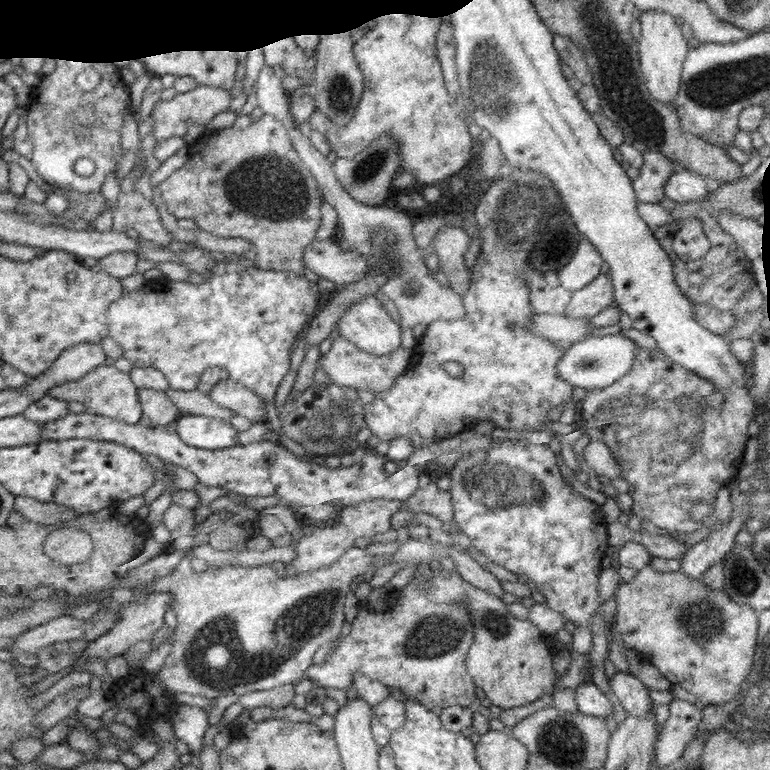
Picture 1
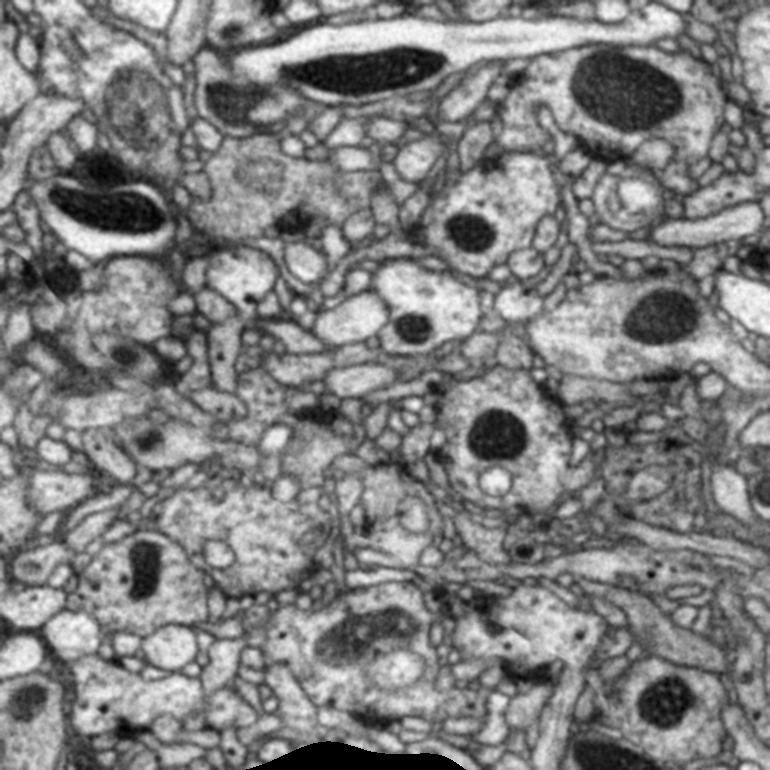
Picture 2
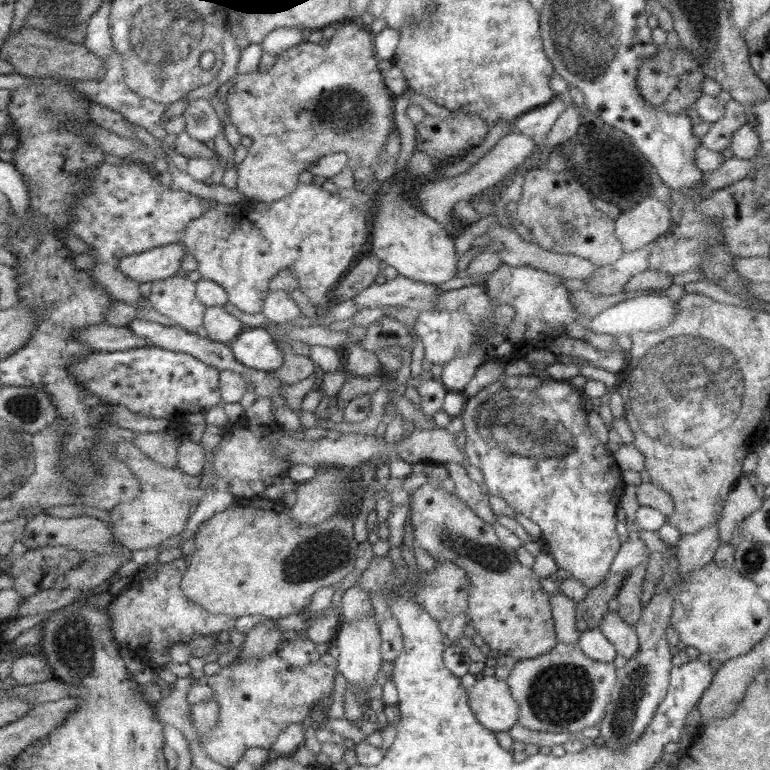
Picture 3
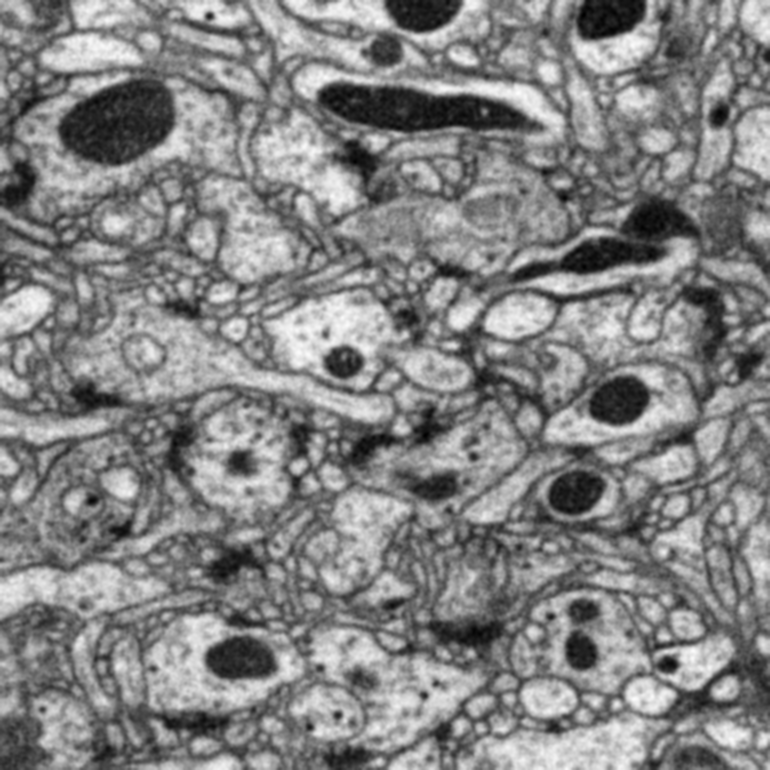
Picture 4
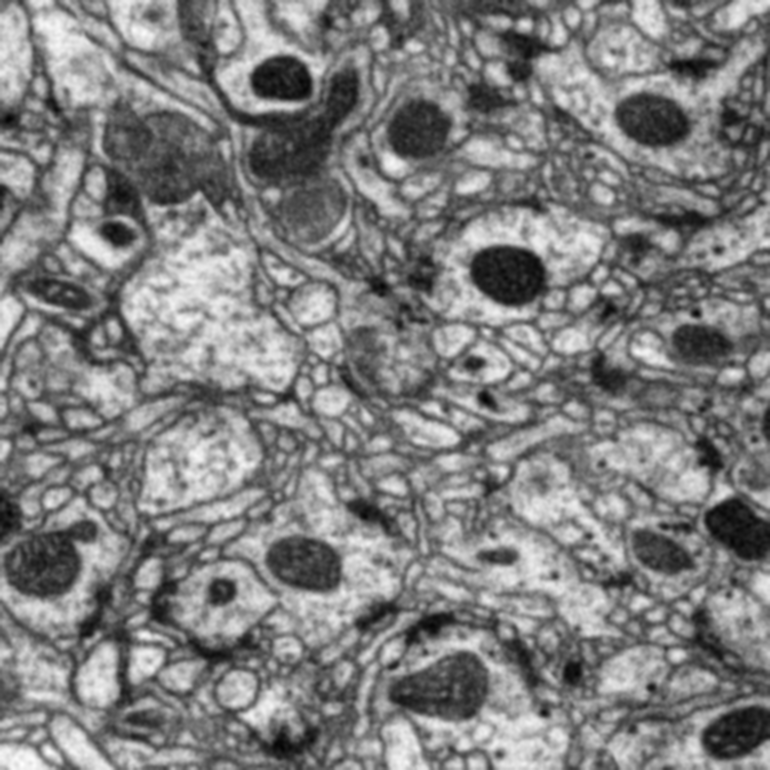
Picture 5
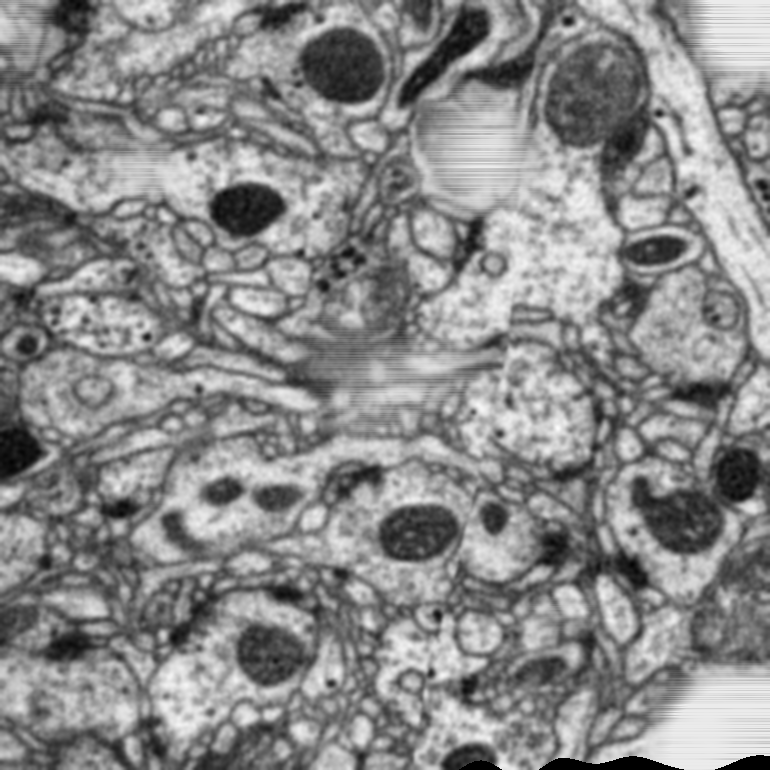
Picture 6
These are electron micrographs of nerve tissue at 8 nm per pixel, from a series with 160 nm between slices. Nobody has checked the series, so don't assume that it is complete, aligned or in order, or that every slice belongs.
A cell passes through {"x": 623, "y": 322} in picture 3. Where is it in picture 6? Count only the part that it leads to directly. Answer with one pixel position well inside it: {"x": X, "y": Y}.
{"x": 654, "y": 251}

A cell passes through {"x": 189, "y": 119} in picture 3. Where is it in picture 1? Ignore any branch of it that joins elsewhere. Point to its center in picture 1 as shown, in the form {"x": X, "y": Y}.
{"x": 131, "y": 211}

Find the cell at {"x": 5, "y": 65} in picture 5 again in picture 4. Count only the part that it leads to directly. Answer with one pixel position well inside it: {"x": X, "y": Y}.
{"x": 763, "y": 147}

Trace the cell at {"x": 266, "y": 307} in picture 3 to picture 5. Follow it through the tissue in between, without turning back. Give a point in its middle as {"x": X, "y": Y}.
{"x": 449, "y": 340}

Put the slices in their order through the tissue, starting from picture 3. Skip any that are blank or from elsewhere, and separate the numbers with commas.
3, 1, 6, 5, 2, 4

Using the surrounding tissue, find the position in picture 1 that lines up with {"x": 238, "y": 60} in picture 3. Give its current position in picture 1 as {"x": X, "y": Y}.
{"x": 155, "y": 145}

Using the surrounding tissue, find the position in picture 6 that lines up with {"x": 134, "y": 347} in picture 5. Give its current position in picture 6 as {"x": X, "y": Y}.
{"x": 608, "y": 296}

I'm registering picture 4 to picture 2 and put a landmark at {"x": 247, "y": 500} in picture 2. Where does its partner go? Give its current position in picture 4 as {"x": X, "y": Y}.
{"x": 469, "y": 550}

